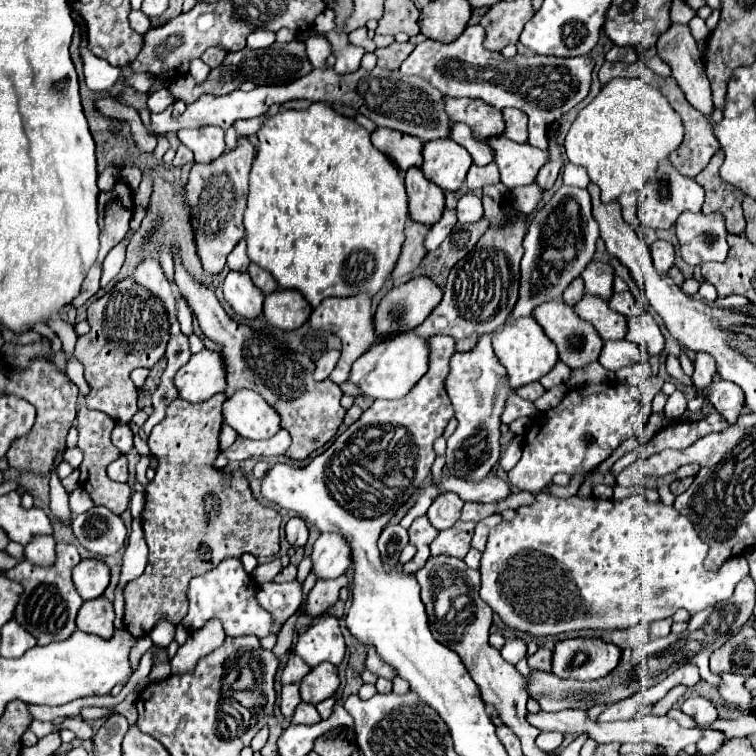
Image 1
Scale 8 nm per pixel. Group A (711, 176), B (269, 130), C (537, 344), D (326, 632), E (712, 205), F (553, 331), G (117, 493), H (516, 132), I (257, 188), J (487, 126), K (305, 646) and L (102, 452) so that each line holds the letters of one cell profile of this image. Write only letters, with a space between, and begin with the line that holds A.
A E
B I
C
D K
F
G L
H
J

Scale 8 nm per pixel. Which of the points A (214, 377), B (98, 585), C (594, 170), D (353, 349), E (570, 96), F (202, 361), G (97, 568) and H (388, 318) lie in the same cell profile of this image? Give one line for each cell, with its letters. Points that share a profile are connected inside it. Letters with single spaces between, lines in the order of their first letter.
A F
B G
C
D
E
H

